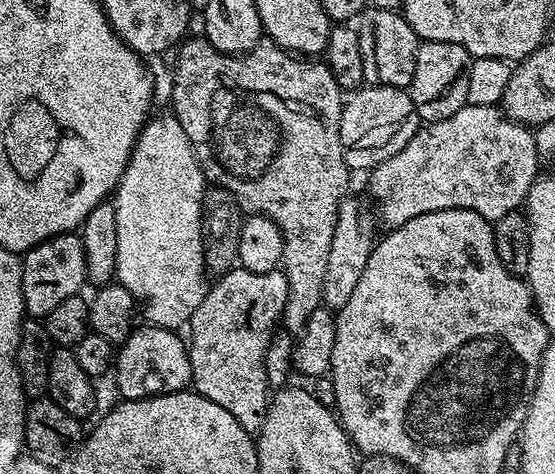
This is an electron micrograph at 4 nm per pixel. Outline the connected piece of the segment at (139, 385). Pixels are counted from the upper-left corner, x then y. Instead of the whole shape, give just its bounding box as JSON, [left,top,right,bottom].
[112,323,192,400]

